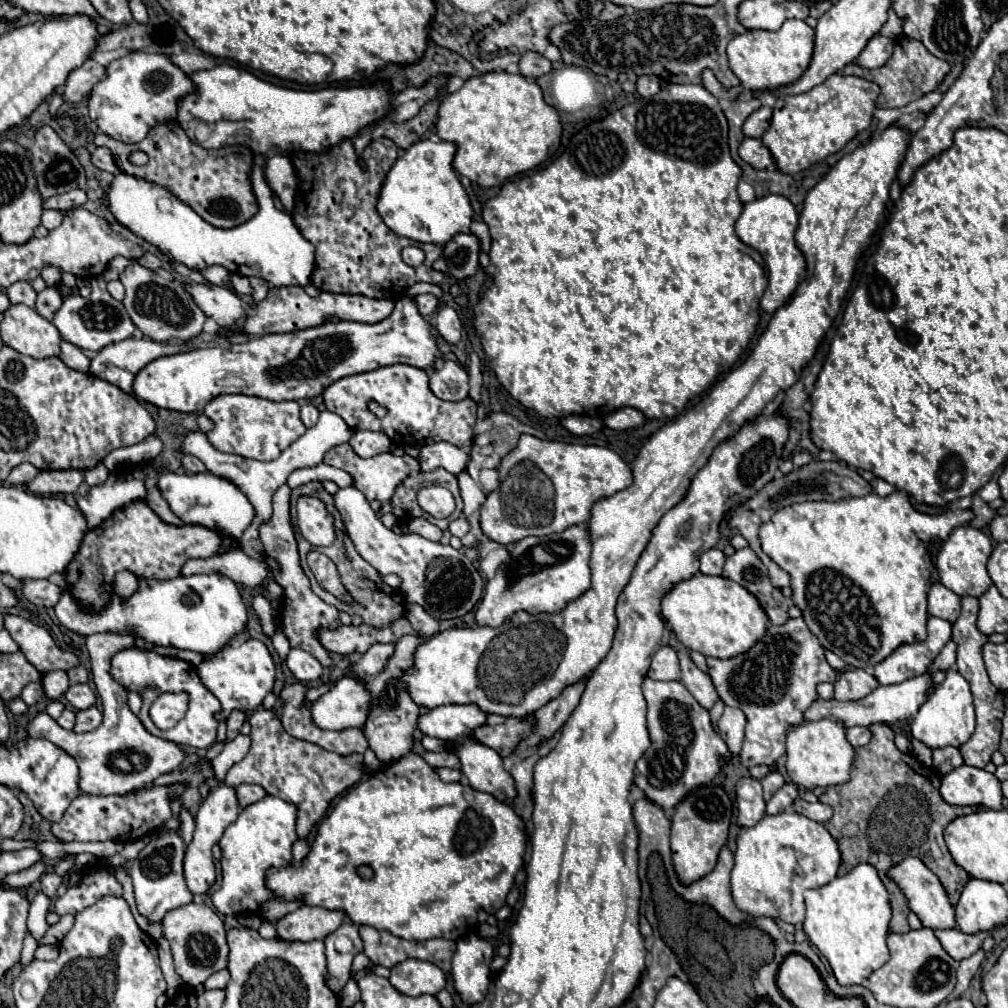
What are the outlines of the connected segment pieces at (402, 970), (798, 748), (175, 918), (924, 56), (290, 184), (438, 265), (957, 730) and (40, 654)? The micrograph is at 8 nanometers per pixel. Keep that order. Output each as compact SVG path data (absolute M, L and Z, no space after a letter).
M403 960L397 966L391 968L389 976L391 984L409 996L421 996L421 994L437 994L445 988L445 972L425 960Z
M829 718L817 722L803 722L787 734L787 774L789 780L805 790L815 786L843 784L851 776L851 764L855 760L855 748L845 738L845 726Z
M195 902L179 906L177 910L169 910L169 914L165 914L161 924L163 924L163 936L171 944L175 970L185 984L199 988L213 972L227 966L229 946L225 940L225 928L221 918L209 906Z
M903 36L903 46L895 44L895 50L885 66L875 68L875 70L865 70L857 64L849 64L843 68L843 74L845 76L859 76L859 78L879 84L881 92L877 98L877 108L903 108L909 102L925 96L927 92L933 92L943 82L943 78L949 70L951 70L949 62L935 58L919 40Z
M275 154L267 156L263 164L263 176L269 188L273 190L273 196L281 202L283 210L287 214L293 212L295 204L295 190L297 190L297 172L293 170L293 164L287 156Z
M457 234L443 246L441 258L433 264L435 270L449 274L455 280L473 276L479 268L479 240L475 234Z
M949 668L945 672L945 680L933 690L933 694L925 700L917 716L913 718L911 732L917 740L921 740L929 748L945 748L945 746L961 746L969 740L975 730L975 706L973 694L969 690L967 680L955 670Z
M5 614L5 630L11 634L11 638L19 644L25 658L41 672L53 672L53 670L69 670L79 664L77 656L71 650L61 650L47 630L41 626L35 626L33 622Z

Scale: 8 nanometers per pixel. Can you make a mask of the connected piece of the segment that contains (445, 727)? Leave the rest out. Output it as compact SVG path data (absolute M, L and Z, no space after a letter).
M451 704L451 706L439 706L423 714L417 722L417 728L425 736L433 736L445 742L457 740L461 736L471 734L475 728L485 724L485 714L473 706L473 704Z

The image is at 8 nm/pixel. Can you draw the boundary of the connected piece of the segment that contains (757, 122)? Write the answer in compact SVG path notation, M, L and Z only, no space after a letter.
M761 106L759 110L755 110L743 124L743 134L751 136L751 138L761 138L761 134L769 128L771 122L771 108L769 106Z

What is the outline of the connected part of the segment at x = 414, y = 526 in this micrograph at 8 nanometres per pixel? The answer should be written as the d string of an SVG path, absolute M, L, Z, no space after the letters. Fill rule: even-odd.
M413 518L413 520L407 524L407 530L409 530L409 532L417 532L417 534L421 534L423 538L433 540L433 542L439 542L439 540L441 540L441 530L439 530L435 524L431 524L429 520L425 520L425 518Z

